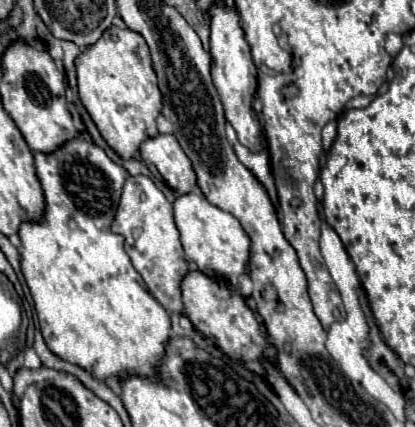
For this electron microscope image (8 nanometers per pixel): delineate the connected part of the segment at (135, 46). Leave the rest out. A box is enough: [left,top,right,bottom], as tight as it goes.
[74,26,162,158]

